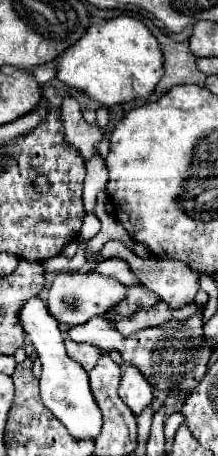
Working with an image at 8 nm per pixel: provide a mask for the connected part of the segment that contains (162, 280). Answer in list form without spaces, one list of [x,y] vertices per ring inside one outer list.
[[[107,241],[105,247],[95,255],[95,261],[101,263],[101,261],[107,261],[107,259],[123,259],[127,261],[129,269],[139,277],[141,283],[145,283],[145,287],[149,291],[153,291],[159,299],[163,299],[171,309],[179,309],[187,303],[193,301],[193,297],[197,295],[199,291],[199,279],[201,279],[201,273],[199,271],[193,271],[189,265],[181,263],[181,261],[171,261],[171,259],[157,259],[157,257],[149,257],[149,259],[143,259],[143,257],[137,257],[129,247],[125,247],[121,241]]]

